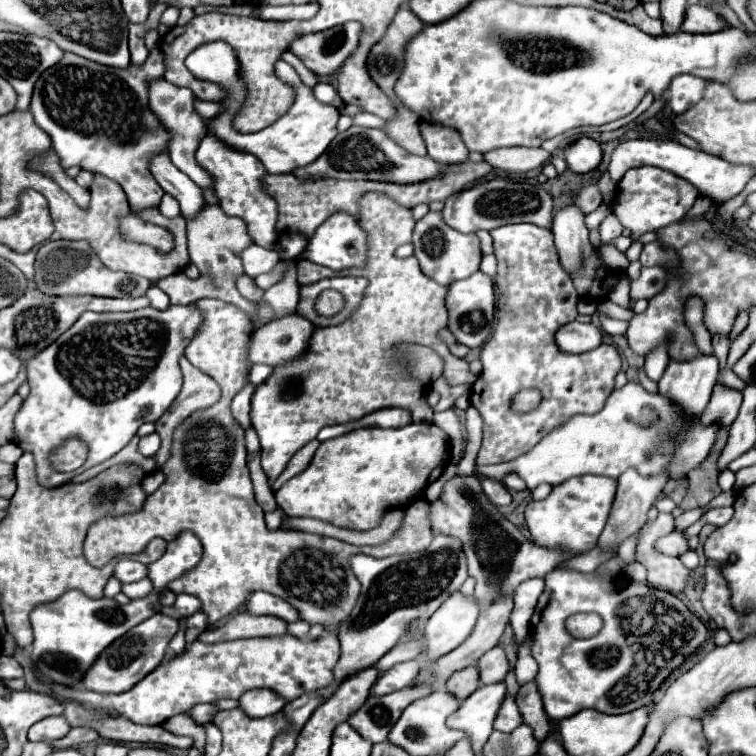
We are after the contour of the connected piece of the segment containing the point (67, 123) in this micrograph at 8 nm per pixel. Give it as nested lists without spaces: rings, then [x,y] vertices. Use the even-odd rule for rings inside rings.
[[[154,49],[142,67],[130,65],[128,69],[114,69],[80,55],[64,53],[64,57],[50,67],[50,99],[48,73],[44,73],[36,81],[30,101],[30,113],[34,115],[36,125],[52,137],[52,147],[58,153],[62,167],[80,165],[86,171],[100,173],[120,183],[134,211],[156,207],[164,195],[150,175],[148,163],[152,155],[168,147],[170,135],[148,109],[146,93],[146,83],[164,75],[162,61],[162,51]]]

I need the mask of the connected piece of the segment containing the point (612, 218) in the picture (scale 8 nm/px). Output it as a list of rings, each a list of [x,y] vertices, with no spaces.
[[[614,214],[608,215],[602,223],[602,233],[603,239],[607,241],[612,241],[619,237],[624,228],[621,223],[618,221],[617,217]]]

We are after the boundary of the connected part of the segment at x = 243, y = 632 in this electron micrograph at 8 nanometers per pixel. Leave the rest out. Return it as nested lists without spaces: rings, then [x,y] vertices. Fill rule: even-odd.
[[[246,611],[234,613],[224,625],[218,629],[206,629],[198,635],[202,643],[220,643],[220,641],[234,641],[234,639],[248,639],[248,637],[274,637],[284,635],[288,623],[274,615],[248,615]]]

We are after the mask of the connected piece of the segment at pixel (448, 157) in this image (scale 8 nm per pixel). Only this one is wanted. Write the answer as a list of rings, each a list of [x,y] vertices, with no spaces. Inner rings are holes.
[[[420,125],[422,137],[428,147],[428,155],[438,163],[462,163],[468,161],[468,149],[456,129],[442,125]]]

